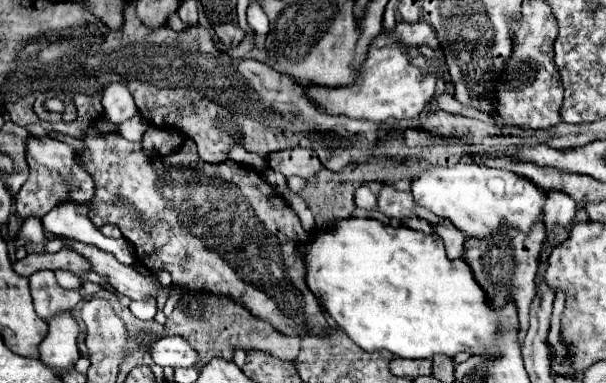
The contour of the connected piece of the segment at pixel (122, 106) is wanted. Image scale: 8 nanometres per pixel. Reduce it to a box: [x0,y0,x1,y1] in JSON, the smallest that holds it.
[101,83,137,125]

